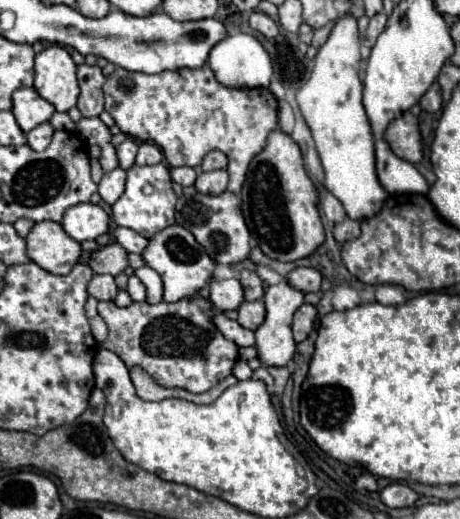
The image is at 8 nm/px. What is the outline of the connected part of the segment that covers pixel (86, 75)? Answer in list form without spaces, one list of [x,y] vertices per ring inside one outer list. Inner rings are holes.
[[[80,65],[78,67],[78,85],[82,89],[80,99],[78,99],[78,109],[82,111],[84,117],[96,117],[104,111],[104,75],[98,65]]]

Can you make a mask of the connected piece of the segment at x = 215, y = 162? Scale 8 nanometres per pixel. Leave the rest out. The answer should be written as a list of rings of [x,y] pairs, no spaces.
[[[210,151],[210,153],[204,157],[204,161],[202,161],[200,169],[202,169],[202,171],[226,169],[226,165],[228,165],[228,161],[226,161],[226,155],[224,155],[222,151]]]

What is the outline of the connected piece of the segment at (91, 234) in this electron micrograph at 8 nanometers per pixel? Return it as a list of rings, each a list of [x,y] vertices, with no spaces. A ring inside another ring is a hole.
[[[78,203],[74,207],[68,207],[62,219],[64,231],[76,239],[78,243],[86,239],[96,239],[104,233],[108,233],[108,213],[94,203]]]

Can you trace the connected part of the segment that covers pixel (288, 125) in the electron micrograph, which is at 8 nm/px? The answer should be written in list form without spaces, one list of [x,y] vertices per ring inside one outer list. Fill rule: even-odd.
[[[286,99],[278,101],[278,127],[284,133],[292,133],[292,127],[294,127],[294,113]]]

